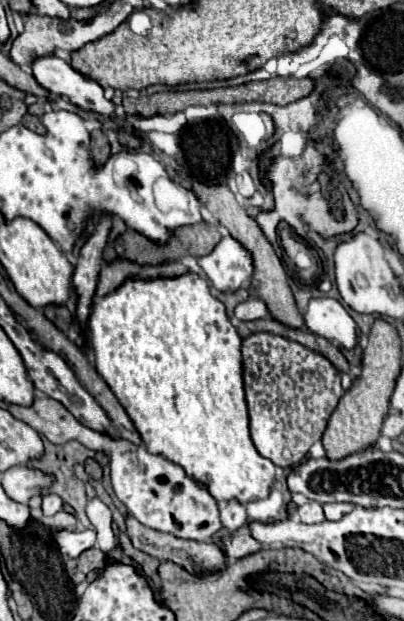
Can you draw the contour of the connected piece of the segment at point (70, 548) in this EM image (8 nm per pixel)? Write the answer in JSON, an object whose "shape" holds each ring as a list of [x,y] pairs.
{"shape":[[[57,530],[55,532],[55,542],[57,542],[61,554],[65,554],[69,558],[77,558],[83,550],[87,550],[87,548],[93,546],[95,532],[93,530],[83,530],[83,532]]]}

